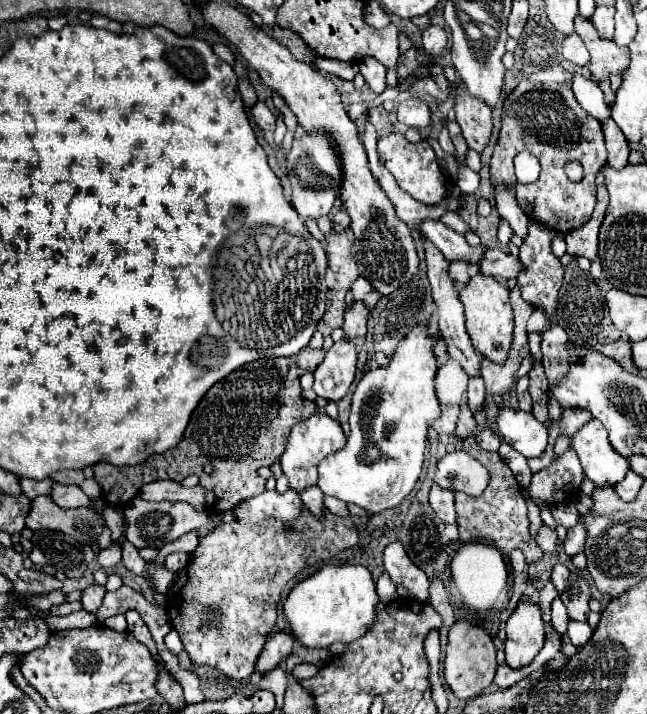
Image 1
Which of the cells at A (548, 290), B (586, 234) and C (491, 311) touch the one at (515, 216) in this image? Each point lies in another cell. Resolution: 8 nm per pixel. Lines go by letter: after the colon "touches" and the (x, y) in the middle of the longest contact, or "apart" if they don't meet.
A: touches (527, 230)
B: apart
C: apart

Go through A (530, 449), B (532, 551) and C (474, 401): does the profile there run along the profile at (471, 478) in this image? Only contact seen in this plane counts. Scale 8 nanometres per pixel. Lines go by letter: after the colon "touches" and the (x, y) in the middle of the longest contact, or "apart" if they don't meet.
A: apart
B: touches (482, 465)
C: apart

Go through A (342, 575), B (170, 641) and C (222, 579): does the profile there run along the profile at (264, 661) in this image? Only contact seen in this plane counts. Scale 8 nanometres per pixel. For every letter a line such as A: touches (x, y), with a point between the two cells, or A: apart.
A: touches (292, 636)
B: apart
C: touches (261, 651)

